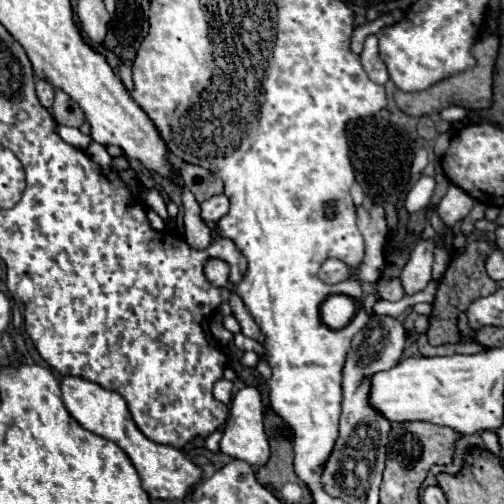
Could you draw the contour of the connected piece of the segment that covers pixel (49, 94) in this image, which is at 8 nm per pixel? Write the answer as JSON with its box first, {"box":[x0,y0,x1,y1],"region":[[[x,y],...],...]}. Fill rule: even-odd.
{"box":[36,81,54,109],"region":[[[36,81],[36,93],[38,99],[42,103],[42,107],[52,109],[52,101],[54,101],[54,87],[48,81]]]}

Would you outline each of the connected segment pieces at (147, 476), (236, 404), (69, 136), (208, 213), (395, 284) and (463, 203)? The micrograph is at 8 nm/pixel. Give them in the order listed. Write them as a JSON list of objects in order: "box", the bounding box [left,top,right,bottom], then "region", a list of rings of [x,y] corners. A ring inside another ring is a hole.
[{"box":[60,377,204,501],"region":[[[64,377],[60,383],[62,389],[62,399],[64,405],[68,409],[68,413],[88,431],[114,441],[132,461],[132,465],[136,467],[140,479],[142,479],[142,487],[146,489],[146,493],[154,499],[164,499],[164,501],[180,501],[188,495],[188,491],[202,481],[204,473],[198,465],[194,465],[182,451],[178,451],[176,447],[170,445],[160,445],[150,441],[132,421],[132,415],[126,407],[126,401],[116,393],[116,391],[108,391],[102,389],[100,385],[80,379],[80,377]]]},{"box":[220,387,270,467],"region":[[[242,387],[230,403],[230,417],[224,425],[224,435],[220,441],[220,451],[236,457],[236,459],[244,459],[254,467],[266,465],[268,457],[270,457],[270,447],[268,447],[268,439],[264,433],[264,407],[262,407],[262,397],[258,393],[256,387]]]},{"box":[56,125,90,149],"region":[[[56,125],[56,133],[70,145],[78,147],[78,149],[86,149],[90,145],[90,137],[88,135],[82,135],[78,129],[74,127],[58,127]]]},{"box":[200,195,228,223],"region":[[[216,195],[216,197],[212,197],[212,199],[208,199],[208,201],[204,201],[204,203],[200,203],[200,209],[202,209],[202,219],[206,221],[206,223],[210,223],[210,221],[218,221],[220,217],[224,217],[226,213],[228,213],[228,197],[226,195]]]},{"box":[376,279,404,301],"region":[[[380,279],[376,289],[378,289],[378,295],[386,301],[398,301],[404,295],[404,287],[402,287],[400,279],[390,279],[390,281]]]},{"box":[438,183,474,227],"region":[[[450,183],[448,193],[442,197],[442,201],[438,203],[438,213],[442,217],[442,221],[452,227],[454,223],[458,223],[460,219],[464,219],[470,209],[474,207],[474,199],[462,191],[460,187],[456,187],[454,183]]]}]

